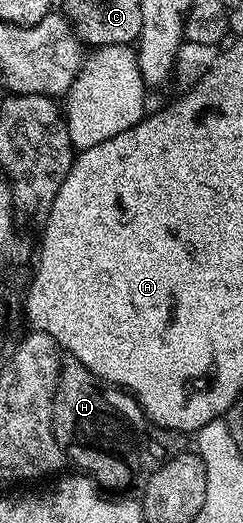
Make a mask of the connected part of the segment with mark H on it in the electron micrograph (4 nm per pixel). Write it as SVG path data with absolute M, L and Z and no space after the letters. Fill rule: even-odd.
M72 358L61 361L61 373L57 379L57 389L53 395L53 433L62 453L78 464L82 473L88 474L102 489L129 488L132 484L144 485L155 470L159 470L168 460L186 451L186 437L170 428L160 428L146 416L141 405L128 392L106 386L93 372Z

